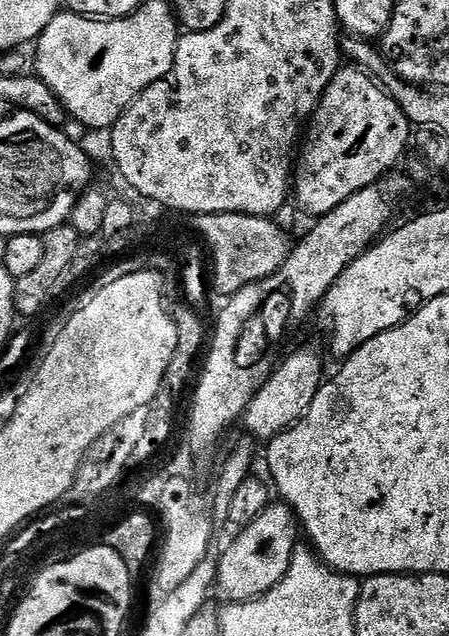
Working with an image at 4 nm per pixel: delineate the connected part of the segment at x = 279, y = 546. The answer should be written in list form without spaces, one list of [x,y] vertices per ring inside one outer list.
[[[283,501],[269,502],[268,507],[257,519],[252,521],[250,525],[239,528],[236,540],[229,545],[218,559],[217,592],[222,593],[223,600],[234,603],[245,603],[259,598],[262,594],[266,594],[268,590],[273,589],[282,578],[286,577],[286,573],[292,564],[294,557],[294,549],[298,545],[296,539],[296,531],[298,535],[298,520],[296,512]]]

